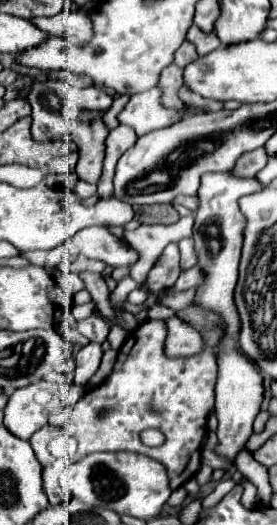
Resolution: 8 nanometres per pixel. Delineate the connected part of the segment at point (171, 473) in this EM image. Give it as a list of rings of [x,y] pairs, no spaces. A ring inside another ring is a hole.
[[[144,321],[130,333],[124,341],[124,345],[118,351],[116,365],[112,373],[104,379],[106,383],[100,383],[100,397],[98,391],[88,391],[76,405],[70,421],[64,427],[54,427],[46,425],[38,429],[30,437],[30,445],[34,449],[34,455],[38,463],[42,465],[42,481],[44,481],[44,491],[48,495],[50,505],[60,505],[70,499],[70,495],[64,495],[58,485],[58,475],[64,467],[70,463],[82,459],[88,453],[94,451],[134,451],[148,455],[160,463],[166,465],[170,487],[172,490],[183,485],[199,469],[201,465],[202,441],[206,435],[206,417],[208,411],[214,407],[214,383],[216,383],[216,355],[210,345],[204,343],[204,349],[192,357],[168,357],[164,351],[168,327],[164,321]],[[144,429],[160,429],[166,437],[166,441],[160,447],[146,447],[140,441],[140,431]]]

